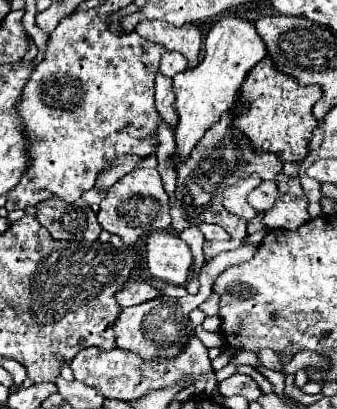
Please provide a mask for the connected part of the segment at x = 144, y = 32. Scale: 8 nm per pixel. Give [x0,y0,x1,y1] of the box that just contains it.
[136,20,202,68]

